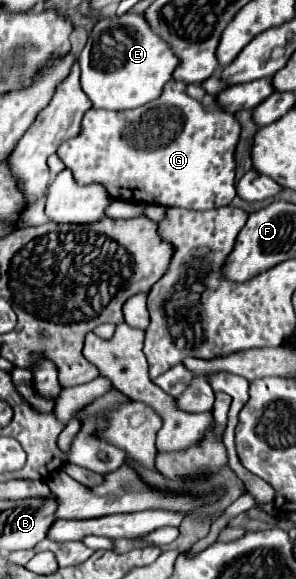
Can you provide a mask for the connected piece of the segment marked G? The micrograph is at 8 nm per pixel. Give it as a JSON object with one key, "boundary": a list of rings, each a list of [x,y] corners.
{"boundary":[[[168,81],[162,95],[142,107],[130,111],[88,109],[82,117],[80,133],[64,141],[56,155],[72,171],[78,185],[100,183],[112,199],[134,201],[162,207],[182,207],[194,211],[208,211],[224,207],[236,197],[236,145],[240,139],[240,123],[234,113],[216,105],[216,97],[206,93],[200,85],[182,81]]]}

